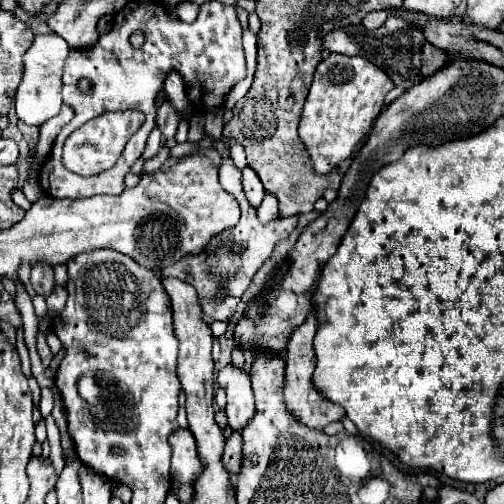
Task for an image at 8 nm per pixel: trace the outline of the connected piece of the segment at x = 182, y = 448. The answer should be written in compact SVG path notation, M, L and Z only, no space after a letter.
M176 429L168 443L172 447L172 479L180 483L194 483L200 473L200 459L196 459L196 441L188 429Z

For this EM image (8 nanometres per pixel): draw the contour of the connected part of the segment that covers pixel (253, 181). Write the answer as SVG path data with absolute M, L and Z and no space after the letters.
M246 167L246 169L242 171L242 175L244 175L242 183L244 183L246 199L250 201L250 205L252 205L252 207L258 207L258 205L262 203L264 195L266 195L266 191L264 191L264 187L262 187L262 183L260 183L258 175L256 175L252 169L248 169L248 167Z

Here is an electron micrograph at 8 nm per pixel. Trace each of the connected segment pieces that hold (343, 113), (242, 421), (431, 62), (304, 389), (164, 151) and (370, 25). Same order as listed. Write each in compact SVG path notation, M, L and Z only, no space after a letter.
M332 53L332 57L324 59L316 67L298 125L298 137L306 145L316 173L326 175L352 155L358 141L368 133L380 115L384 97L392 87L394 83L384 71L358 55L346 57Z
M226 365L218 373L218 383L226 391L226 399L228 399L224 409L228 415L228 427L232 431L242 431L256 413L250 375L236 369L234 365Z
M426 41L426 45L422 47L422 75L428 77L428 75L436 73L444 65L444 59L446 59L444 51L436 49L434 45L430 45Z
M316 311L310 313L310 317L292 333L286 349L286 381L284 381L284 399L286 407L292 415L296 415L300 421L304 421L308 427L322 429L324 425L332 421L340 421L344 417L344 409L332 401L328 401L312 383L312 373L316 369L316 353L314 353L314 335L318 331L318 317Z
M162 145L162 147L160 147L160 153L158 153L156 157L152 157L152 159L148 159L148 161L144 163L142 173L154 173L154 171L158 171L160 165L162 165L166 159L168 159L168 147Z
M370 11L370 13L362 19L362 25L364 25L366 29L376 29L376 27L384 25L386 17L388 17L388 11Z

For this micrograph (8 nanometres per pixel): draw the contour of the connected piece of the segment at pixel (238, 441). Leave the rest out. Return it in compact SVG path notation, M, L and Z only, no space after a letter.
M233 432L225 442L222 463L224 467L234 475L238 473L242 462L242 436L239 432Z

